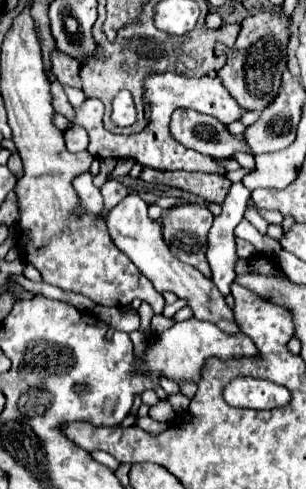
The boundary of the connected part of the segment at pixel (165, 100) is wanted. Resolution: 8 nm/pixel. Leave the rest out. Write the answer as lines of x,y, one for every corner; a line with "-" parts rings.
163,72
163,74
147,74
145,76
145,84
143,84
143,102
149,104
149,128
141,130
139,134
133,134
133,136
123,136
123,134
111,134
109,130
103,128
103,104
97,100
97,98
87,98
83,102
81,108
75,110
75,118
67,124
67,130
73,128
73,126
81,126
87,134
89,134
89,154
95,156
95,158
133,158
135,162
139,162
141,166
149,166
149,168
155,168
155,170
199,170
199,168
205,168
205,172
211,172
211,170
221,170
219,174
223,174
223,166
219,166
213,158
209,156
203,156
203,154
195,154
195,150
185,150
183,144
179,144
171,132
169,132
169,120
171,120
171,112
175,108
193,108
201,114
209,114
221,122
235,122
241,118
241,106
235,102
235,98
229,94
229,90
223,86
223,82
219,80
219,76
215,74
205,74
201,78
195,78
195,76
187,76
187,74
175,74
175,72

